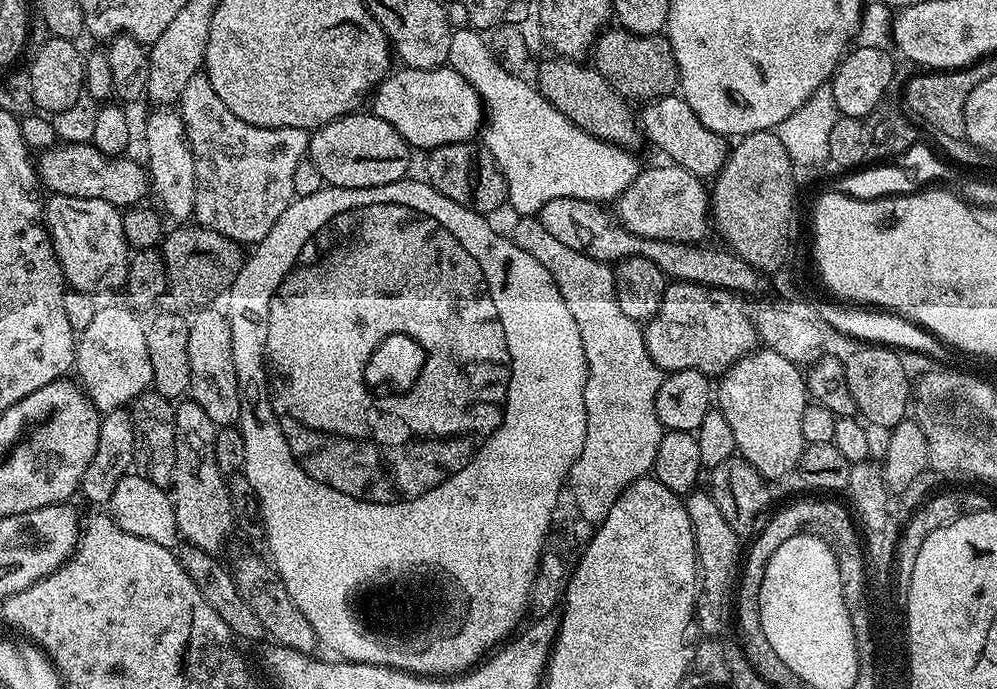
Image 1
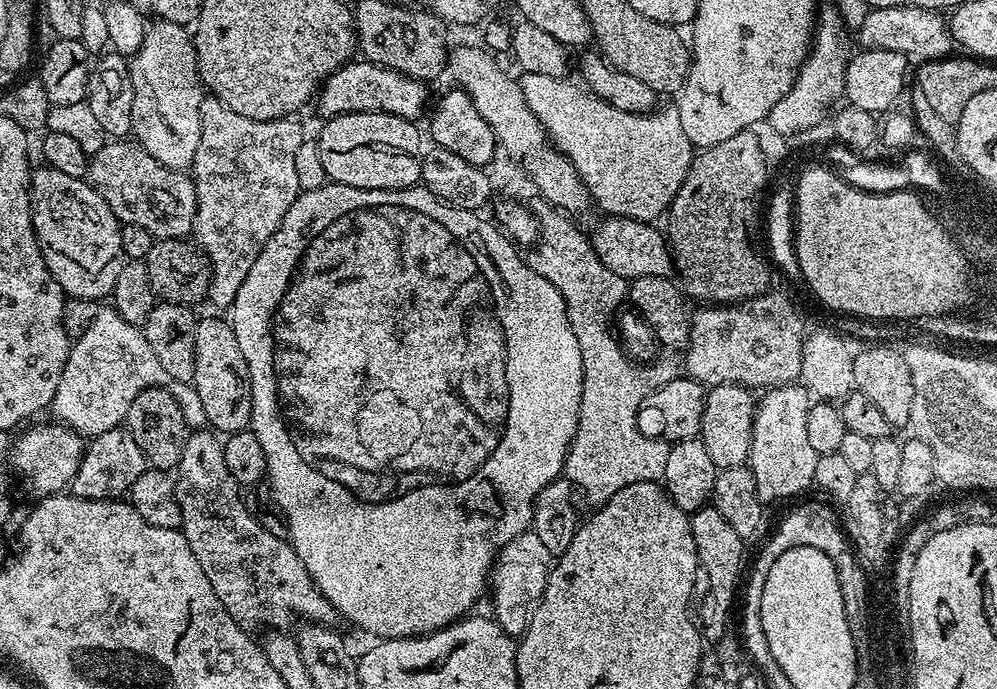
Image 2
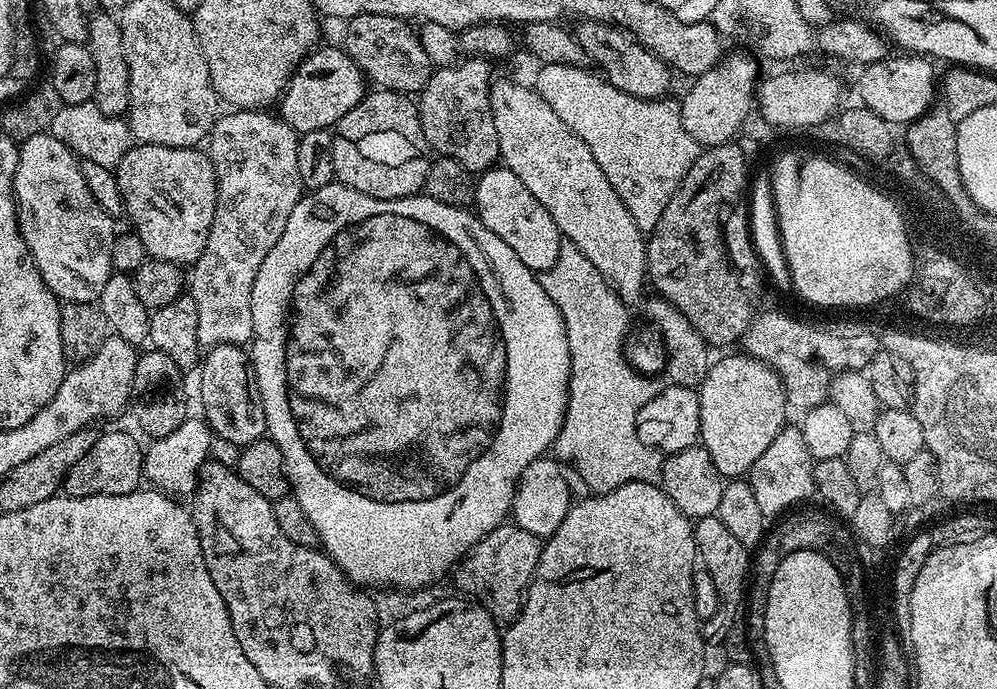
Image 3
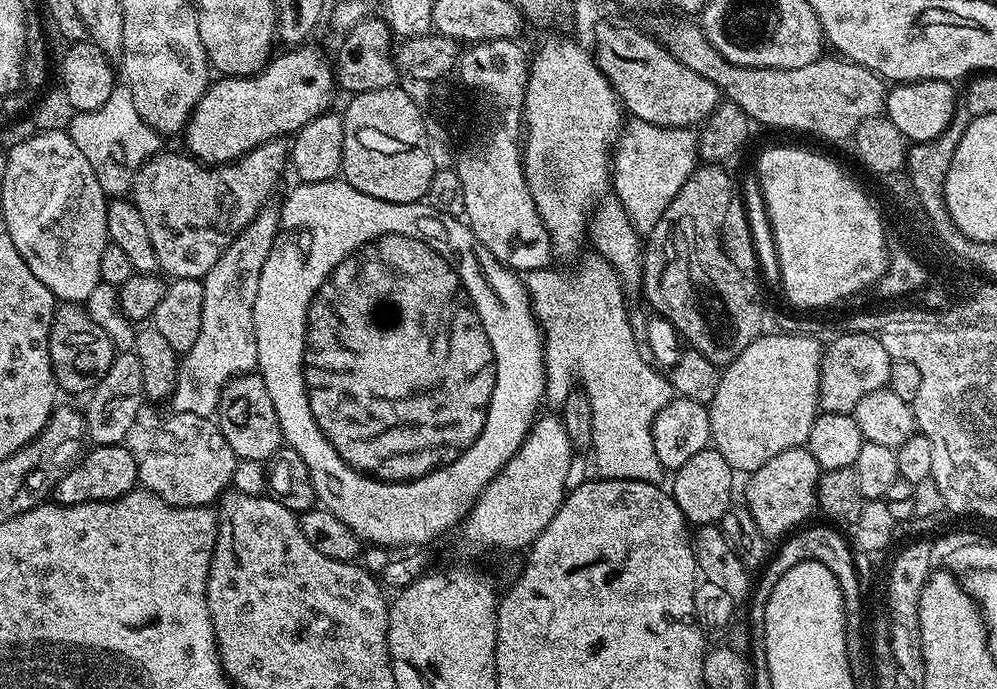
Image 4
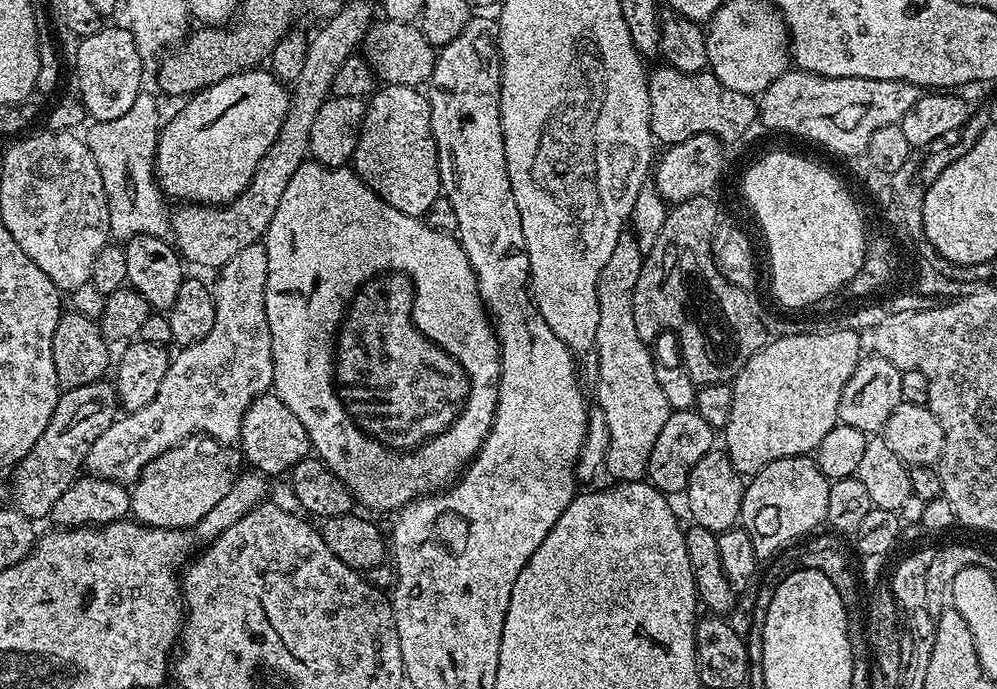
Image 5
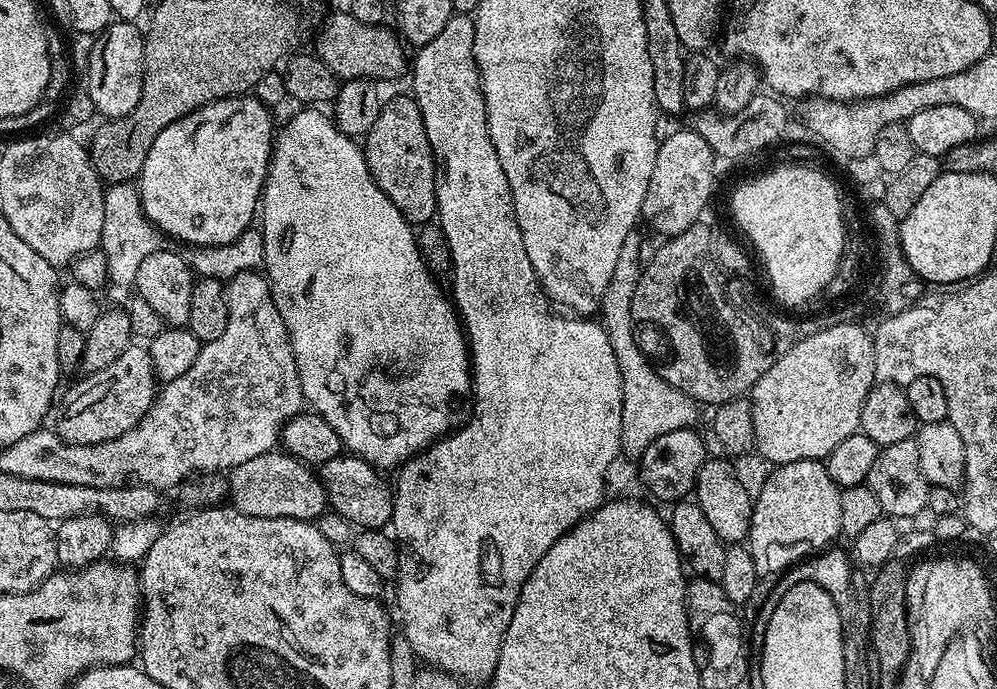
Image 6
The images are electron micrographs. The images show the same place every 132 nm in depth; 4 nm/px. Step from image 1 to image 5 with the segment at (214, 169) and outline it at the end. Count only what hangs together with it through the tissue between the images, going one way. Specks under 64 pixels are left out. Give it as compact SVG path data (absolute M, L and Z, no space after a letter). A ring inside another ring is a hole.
M257 242L246 246L246 250L242 250L238 254L234 254L234 258L230 258L230 262L226 262L223 268L219 269L220 276L214 283L212 288L212 301L214 302L214 324L210 330L210 334L206 334L204 340L198 341L197 344L189 344L179 349L180 353L173 355L168 361L168 369L166 370L166 378L162 378L162 386L158 386L158 394L154 394L151 402L146 402L146 406L142 406L142 410L134 410L133 412L124 412L119 418L112 421L110 426L106 426L106 430L102 430L102 434L98 434L98 438L94 442L94 446L90 446L90 450L84 459L84 468L91 475L101 476L107 480L118 480L121 484L128 486L137 481L140 474L148 463L154 462L156 458L164 451L170 450L172 447L178 446L183 440L190 439L192 436L209 436L210 439L220 440L224 444L231 445L233 442L239 441L240 431L242 430L242 418L246 414L246 410L250 406L250 402L254 402L254 398L265 395L272 388L272 379L274 378L274 358L270 350L270 326L266 322L266 278L268 277L268 252L264 248L263 243Z

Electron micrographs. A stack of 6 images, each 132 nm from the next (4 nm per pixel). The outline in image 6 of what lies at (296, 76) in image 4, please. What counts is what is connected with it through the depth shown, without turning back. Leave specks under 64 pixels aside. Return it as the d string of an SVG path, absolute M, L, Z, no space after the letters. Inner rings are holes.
M255 95L231 96L210 102L186 118L178 118L150 146L146 162L138 177L140 201L146 218L165 237L181 240L181 245L193 248L217 248L234 242L246 229L253 227L262 200L264 179L272 160L274 143L273 113Z

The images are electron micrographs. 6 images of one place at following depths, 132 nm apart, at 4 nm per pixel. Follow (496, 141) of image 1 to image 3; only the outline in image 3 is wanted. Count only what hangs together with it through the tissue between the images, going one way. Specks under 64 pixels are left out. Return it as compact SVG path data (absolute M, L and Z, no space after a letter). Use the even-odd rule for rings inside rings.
M546 64L539 70L541 72L536 76L534 87L546 106L550 106L550 110L554 110L554 114L558 114L558 118L562 118L562 122L566 122L566 126L570 126L578 138L582 138L582 142L590 148L594 161L598 162L602 173L610 180L610 186L635 218L637 226L644 234L651 234L654 226L658 226L658 218L662 218L662 210L666 210L666 202L674 198L674 190L678 190L686 170L690 170L702 151L701 145L696 143L682 122L679 103L675 99L672 101L672 98L634 98L618 90L588 66L579 68L569 64Z

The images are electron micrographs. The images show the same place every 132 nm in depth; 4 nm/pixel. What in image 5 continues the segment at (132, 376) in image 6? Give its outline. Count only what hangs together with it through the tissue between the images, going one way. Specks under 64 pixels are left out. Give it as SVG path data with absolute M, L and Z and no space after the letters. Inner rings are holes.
M107 379L61 391L58 406L54 406L54 414L50 414L46 430L42 430L42 438L38 438L30 454L26 454L26 458L22 458L11 469L11 507L33 522L39 522L43 516L45 519L51 513L54 502L58 502L62 493L81 475L86 454L90 446L94 446L98 434L102 434L102 430L106 430L106 426L110 426L117 416L116 385Z

